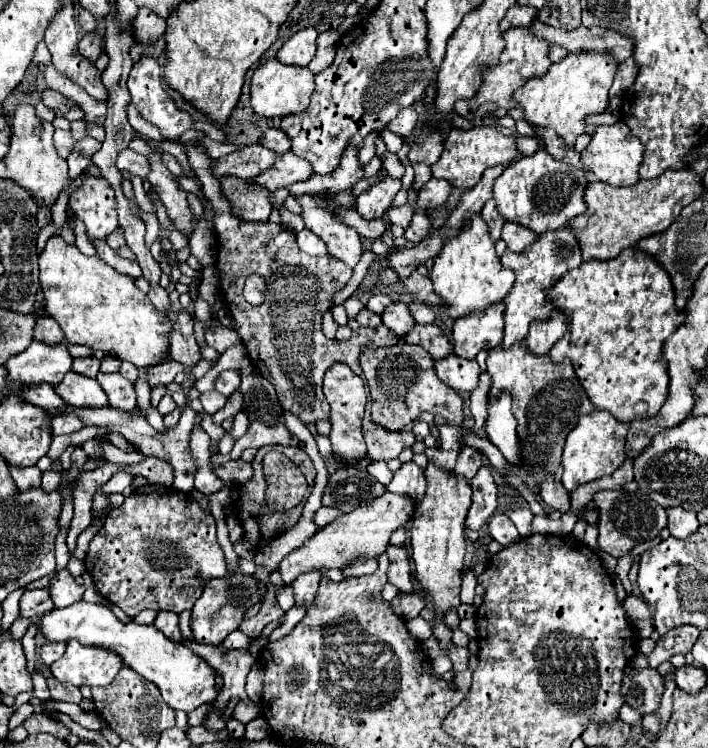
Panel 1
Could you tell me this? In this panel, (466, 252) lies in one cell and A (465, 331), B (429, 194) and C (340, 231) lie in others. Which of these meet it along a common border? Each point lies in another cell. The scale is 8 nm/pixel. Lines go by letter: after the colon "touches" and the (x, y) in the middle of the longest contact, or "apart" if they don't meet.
A: touches (478, 313)
B: apart
C: apart

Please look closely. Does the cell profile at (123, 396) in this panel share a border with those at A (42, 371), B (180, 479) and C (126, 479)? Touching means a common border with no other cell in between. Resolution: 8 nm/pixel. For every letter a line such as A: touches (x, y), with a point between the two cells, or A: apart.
A: apart
B: touches (121, 409)
C: apart

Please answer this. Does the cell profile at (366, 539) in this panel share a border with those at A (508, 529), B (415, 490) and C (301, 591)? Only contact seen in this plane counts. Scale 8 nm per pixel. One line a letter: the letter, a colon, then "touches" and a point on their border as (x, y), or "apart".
A: apart
B: touches (403, 495)
C: touches (304, 573)

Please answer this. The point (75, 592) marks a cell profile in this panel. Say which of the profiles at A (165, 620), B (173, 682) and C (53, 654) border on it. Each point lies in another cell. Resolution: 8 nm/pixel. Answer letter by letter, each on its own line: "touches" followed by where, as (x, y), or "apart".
A: apart
B: touches (68, 605)
C: apart

